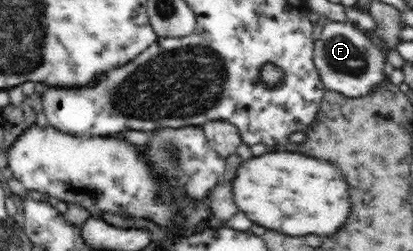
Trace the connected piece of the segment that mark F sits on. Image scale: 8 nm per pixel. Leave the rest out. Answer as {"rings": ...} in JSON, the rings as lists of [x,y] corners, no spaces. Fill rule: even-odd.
{"rings":[[[328,21],[322,25],[320,38],[313,44],[313,61],[318,69],[318,74],[328,91],[336,91],[347,98],[361,98],[372,94],[383,83],[387,84],[388,66],[385,63],[385,56],[381,50],[370,41],[360,30],[351,22]]]}

